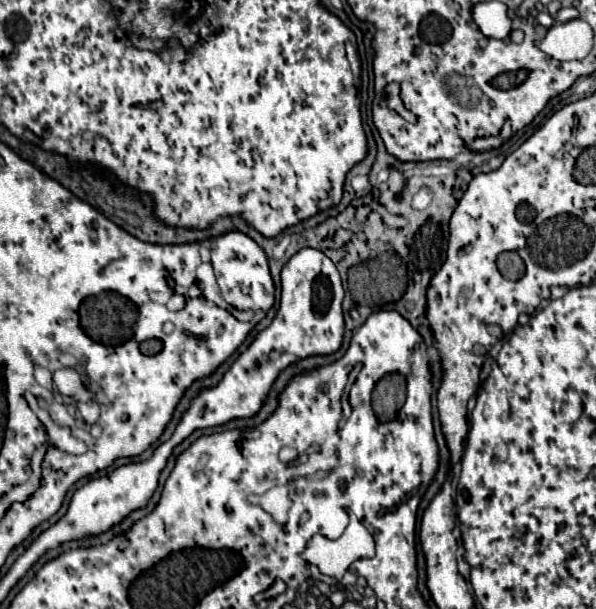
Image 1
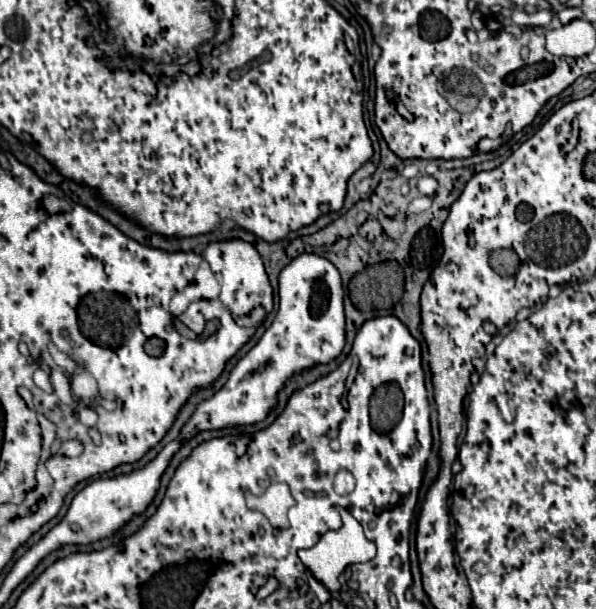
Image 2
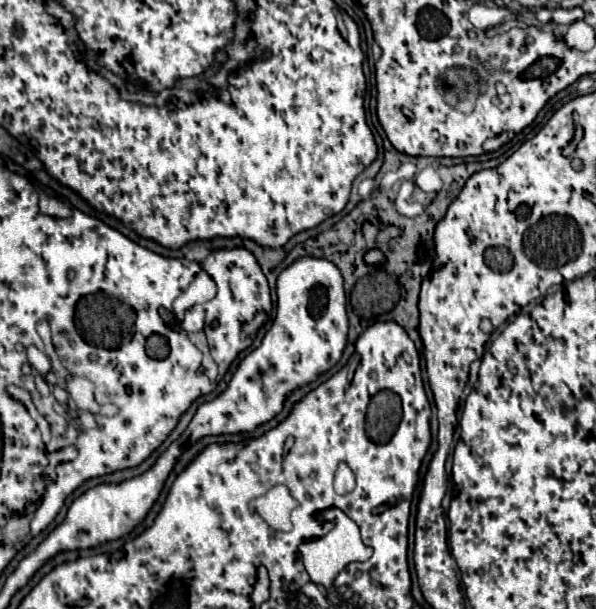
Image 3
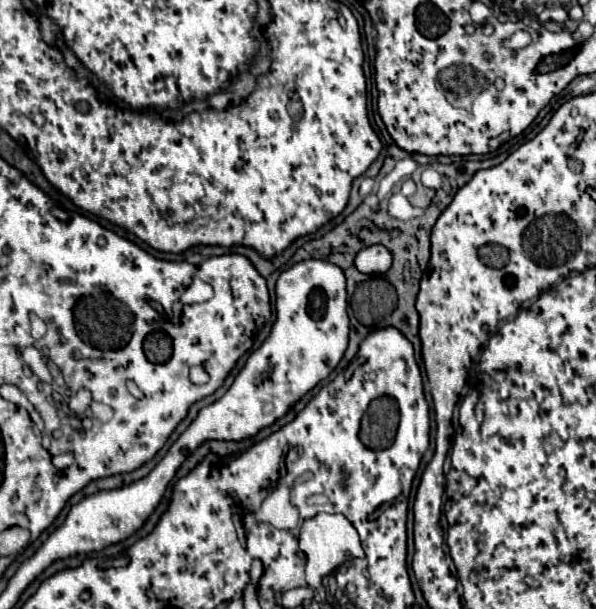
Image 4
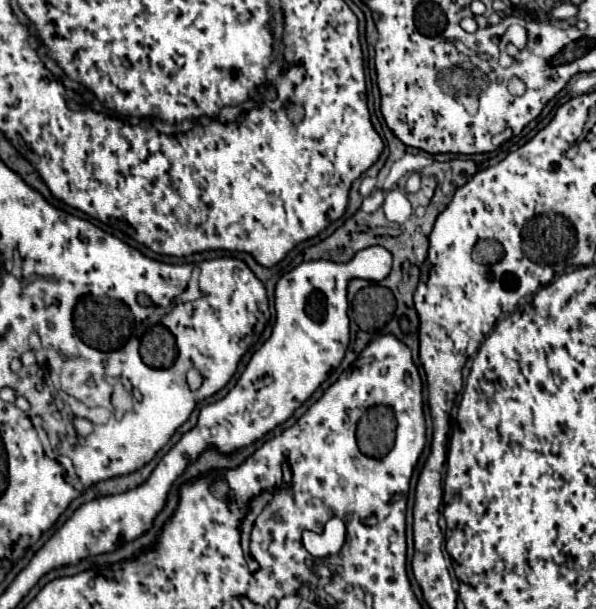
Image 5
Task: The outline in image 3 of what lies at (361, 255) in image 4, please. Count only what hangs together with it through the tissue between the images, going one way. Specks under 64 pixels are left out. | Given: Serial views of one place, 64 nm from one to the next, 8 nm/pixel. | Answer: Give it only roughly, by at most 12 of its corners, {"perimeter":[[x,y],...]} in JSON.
{"perimeter":[[372,248],[364,260],[371,266],[382,266],[386,256],[382,250]]}

